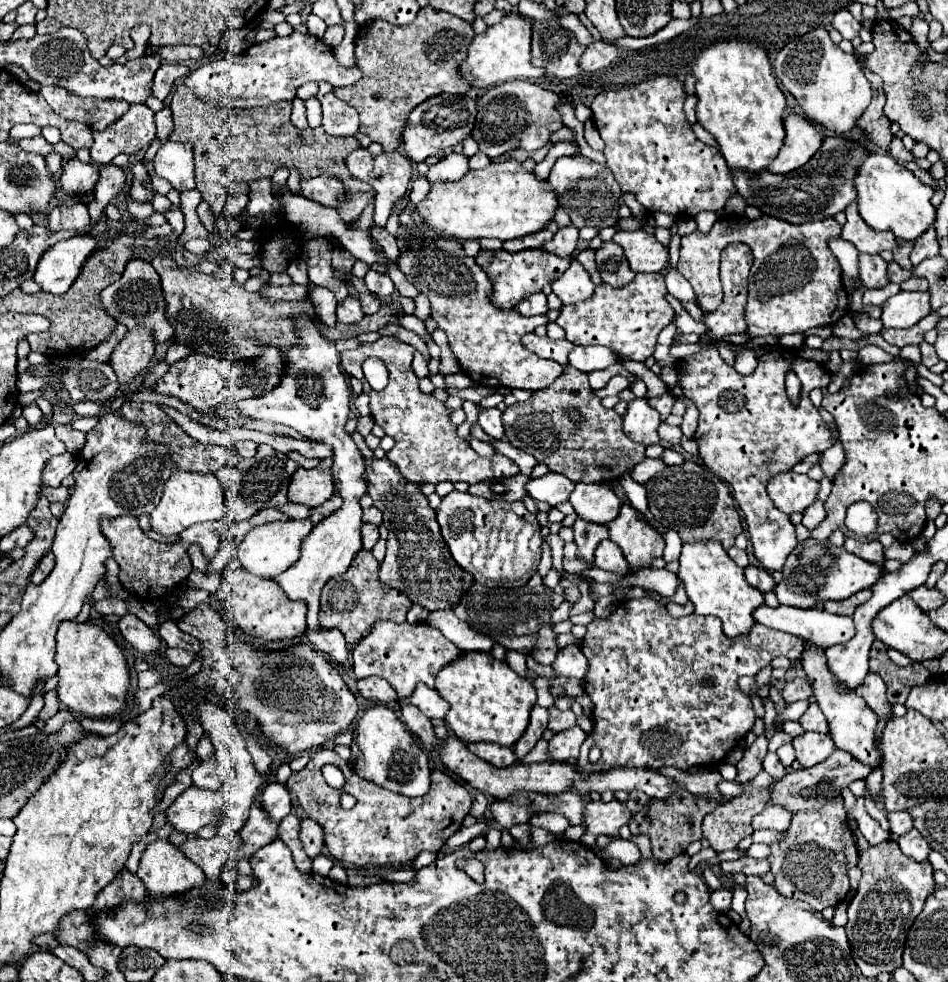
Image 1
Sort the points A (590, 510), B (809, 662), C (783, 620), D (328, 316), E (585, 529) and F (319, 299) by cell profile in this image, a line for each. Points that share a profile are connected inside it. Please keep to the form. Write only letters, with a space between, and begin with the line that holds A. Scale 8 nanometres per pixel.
A
B
C
D F
E

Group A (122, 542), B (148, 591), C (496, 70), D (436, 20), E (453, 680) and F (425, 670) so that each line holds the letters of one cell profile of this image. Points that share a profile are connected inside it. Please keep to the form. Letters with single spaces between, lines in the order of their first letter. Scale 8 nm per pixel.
A B
C
D
E
F

